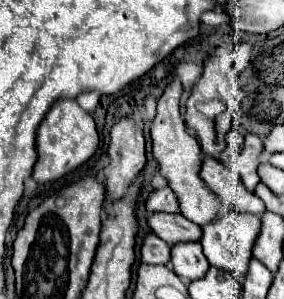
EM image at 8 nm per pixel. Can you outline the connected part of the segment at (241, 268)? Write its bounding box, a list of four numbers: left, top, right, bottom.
[200,210,260,282]

